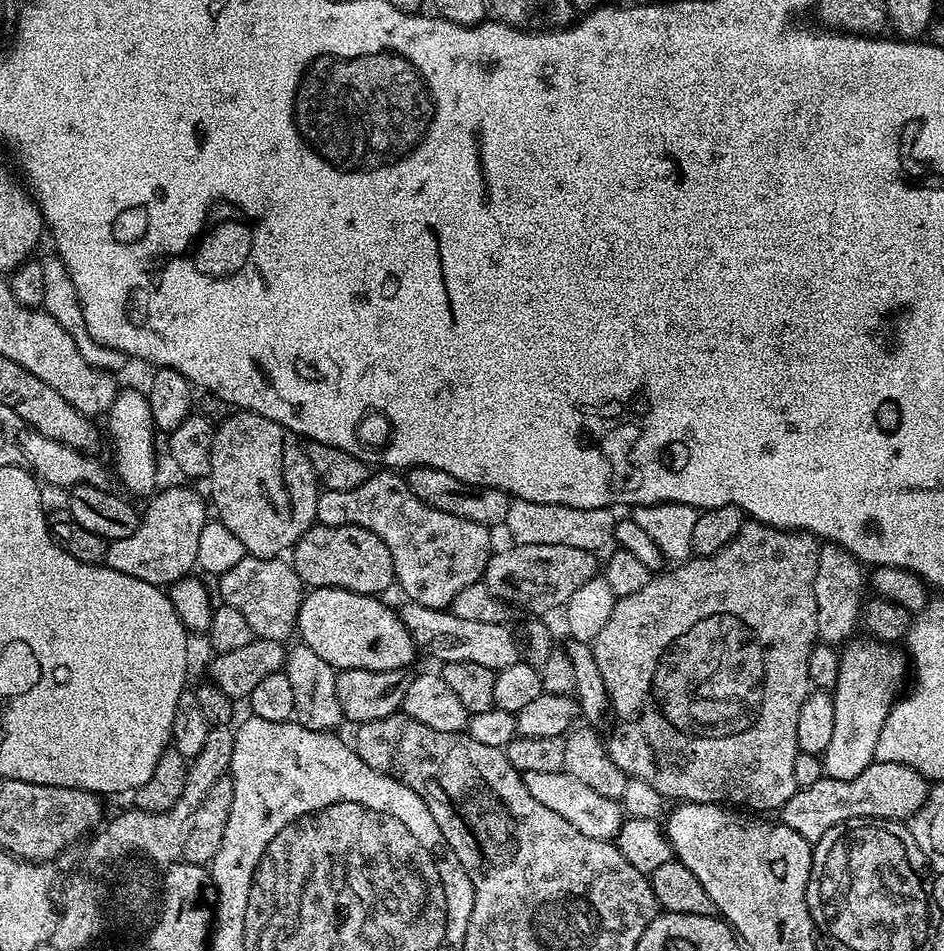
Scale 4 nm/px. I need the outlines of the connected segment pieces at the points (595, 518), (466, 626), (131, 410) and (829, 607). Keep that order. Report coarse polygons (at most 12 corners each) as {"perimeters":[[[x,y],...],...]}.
{"perimeters":[[[513,499],[504,528],[515,544],[613,543],[610,508]],[[411,602],[400,621],[423,655],[478,662],[521,663],[507,623],[473,622]],[[117,391],[106,413],[115,475],[133,497],[156,485],[147,395]],[[834,543],[814,576],[817,639],[853,637],[866,584],[863,565]]]}

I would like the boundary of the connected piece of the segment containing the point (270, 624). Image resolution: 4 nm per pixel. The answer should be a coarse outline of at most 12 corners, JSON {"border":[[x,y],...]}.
{"border":[[245,554],[220,604],[253,637],[287,641],[306,585],[284,558]]}

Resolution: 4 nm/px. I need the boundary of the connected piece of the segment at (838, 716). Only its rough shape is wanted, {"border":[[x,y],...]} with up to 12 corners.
{"border":[[843,645],[823,775],[858,778],[901,695],[906,656]]}

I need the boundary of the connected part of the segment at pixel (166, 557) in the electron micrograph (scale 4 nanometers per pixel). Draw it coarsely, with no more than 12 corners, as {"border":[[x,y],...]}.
{"border":[[192,488],[157,491],[104,564],[171,586],[197,567],[210,508]]}

